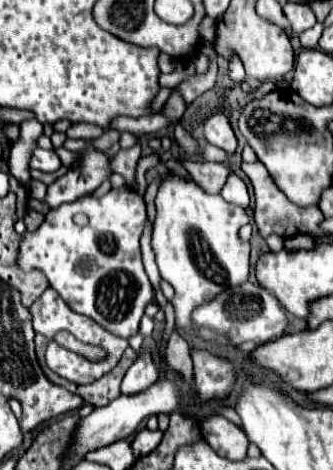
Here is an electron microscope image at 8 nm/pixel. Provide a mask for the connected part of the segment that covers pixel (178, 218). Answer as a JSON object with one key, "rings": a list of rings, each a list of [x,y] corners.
{"rings":[[[169,174],[161,180],[159,184],[159,190],[157,190],[157,196],[155,196],[155,222],[153,222],[153,250],[155,250],[155,256],[157,256],[157,266],[159,266],[159,272],[161,272],[161,278],[167,280],[173,288],[175,288],[175,298],[173,298],[173,308],[175,308],[175,320],[177,320],[177,328],[181,328],[183,332],[187,334],[193,334],[193,326],[191,326],[191,312],[203,304],[203,302],[209,302],[209,298],[217,296],[219,292],[223,292],[227,286],[237,286],[237,284],[243,284],[247,282],[249,278],[249,242],[241,240],[239,238],[239,228],[243,224],[249,222],[249,216],[245,212],[245,208],[241,206],[235,206],[235,204],[229,204],[227,200],[223,200],[221,196],[211,196],[207,192],[203,192],[193,180],[185,180],[177,174]]]}

